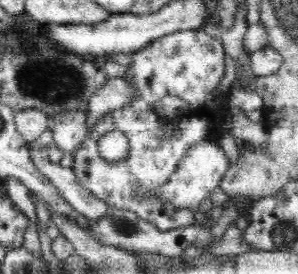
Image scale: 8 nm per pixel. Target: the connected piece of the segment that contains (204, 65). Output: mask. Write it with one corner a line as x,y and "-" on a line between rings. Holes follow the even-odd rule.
201,28
172,33
132,52
131,65
123,78
137,90
139,99
107,112
105,121
95,125
95,135
91,132
91,139
75,149
72,170
79,183
109,206
133,212
161,231
195,225
197,213
169,209
164,201
155,198
155,189
175,172
189,149
201,141
217,141
223,135
219,131
223,131
221,123
229,111
221,109
221,105
229,103
217,85
225,71
225,55
222,40
-
113,131
121,133
129,146
129,155
119,163
102,160
97,147
99,139

